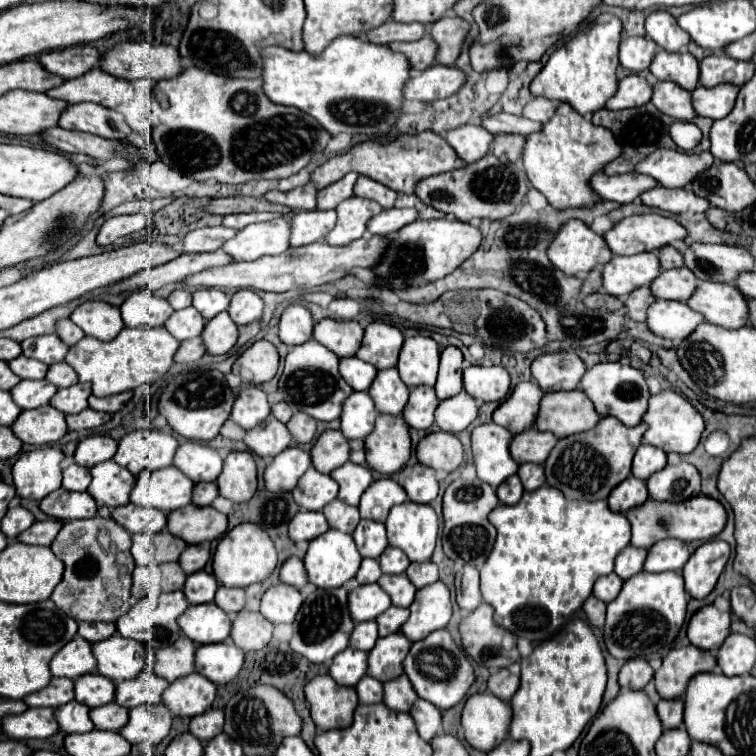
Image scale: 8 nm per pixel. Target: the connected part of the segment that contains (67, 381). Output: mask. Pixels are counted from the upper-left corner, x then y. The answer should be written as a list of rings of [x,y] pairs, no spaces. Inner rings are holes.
[[[58,362],[58,364],[52,364],[48,368],[46,380],[50,384],[54,384],[56,388],[66,388],[66,386],[76,384],[78,382],[78,376],[76,376],[76,372],[66,362]]]

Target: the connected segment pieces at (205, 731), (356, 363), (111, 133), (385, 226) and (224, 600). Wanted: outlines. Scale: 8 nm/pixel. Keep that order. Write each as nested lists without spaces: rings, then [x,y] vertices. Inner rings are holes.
[[[210,708],[200,716],[192,716],[190,720],[190,734],[194,734],[202,744],[212,740],[222,732],[224,726],[224,712]]]
[[[352,356],[352,358],[342,358],[340,360],[340,376],[344,376],[346,384],[352,386],[352,390],[368,390],[370,384],[374,382],[374,376],[378,374],[372,364]]]
[[[92,102],[68,106],[60,116],[58,124],[64,130],[80,130],[80,132],[98,134],[102,138],[114,138],[114,140],[124,140],[132,134],[132,128],[126,124],[122,114]]]
[[[390,208],[390,210],[384,210],[378,216],[374,216],[368,222],[368,230],[372,234],[390,236],[390,234],[398,232],[400,228],[404,228],[406,224],[414,222],[416,218],[418,218],[416,208]]]
[[[220,586],[218,592],[216,592],[216,598],[214,598],[216,604],[220,604],[220,608],[228,614],[236,614],[244,608],[244,590],[242,588],[224,588]]]

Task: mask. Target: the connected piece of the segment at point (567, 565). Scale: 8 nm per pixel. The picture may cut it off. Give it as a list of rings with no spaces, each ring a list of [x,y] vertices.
[[[542,486],[542,488],[538,488],[536,492],[524,492],[524,496],[520,498],[518,504],[514,504],[514,506],[504,506],[504,504],[500,504],[500,506],[496,506],[496,508],[490,512],[488,518],[490,518],[490,522],[496,526],[498,536],[496,536],[496,542],[494,542],[494,548],[492,548],[488,560],[484,562],[484,566],[482,566],[482,570],[480,570],[480,590],[482,590],[482,596],[484,596],[484,600],[486,600],[488,604],[494,606],[494,620],[496,620],[502,628],[510,630],[510,632],[516,634],[516,636],[528,638],[530,642],[542,642],[542,640],[552,638],[552,636],[568,622],[568,618],[570,618],[570,616],[584,604],[584,600],[592,594],[594,582],[596,582],[600,576],[606,576],[606,574],[610,574],[610,572],[614,570],[614,560],[616,560],[618,552],[630,544],[630,536],[632,536],[632,534],[630,534],[630,524],[628,524],[626,516],[620,516],[618,512],[612,512],[612,510],[608,508],[606,500],[596,500],[596,502],[588,502],[588,500],[566,500],[564,494],[560,494],[560,490],[556,490],[556,488],[552,488],[552,486]]]

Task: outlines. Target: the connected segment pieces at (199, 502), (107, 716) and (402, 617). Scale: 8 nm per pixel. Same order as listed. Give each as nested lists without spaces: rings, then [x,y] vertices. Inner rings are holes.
[[[198,482],[198,484],[194,484],[192,502],[194,502],[196,506],[210,506],[216,496],[218,496],[216,482]]]
[[[110,702],[110,704],[104,704],[104,706],[92,708],[90,710],[90,720],[100,730],[118,732],[128,722],[128,710],[118,706],[116,702]]]
[[[390,606],[382,616],[376,618],[378,636],[388,636],[388,634],[392,634],[392,632],[398,632],[400,626],[408,620],[408,616],[410,616],[410,610],[408,610],[408,608]]]

